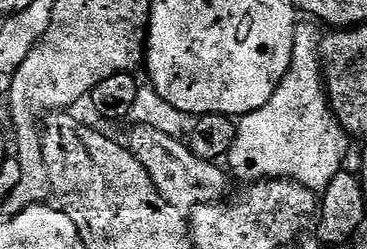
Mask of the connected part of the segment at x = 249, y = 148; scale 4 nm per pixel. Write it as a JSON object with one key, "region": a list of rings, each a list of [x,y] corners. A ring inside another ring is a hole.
{"region":[[[299,35],[294,39],[290,70],[272,99],[264,108],[241,118],[234,146],[228,154],[228,169],[235,178],[238,176],[245,183],[281,179],[324,191],[332,179],[343,172],[345,165],[342,164],[346,161],[350,144],[351,138],[342,129],[330,106],[320,41]]]}

